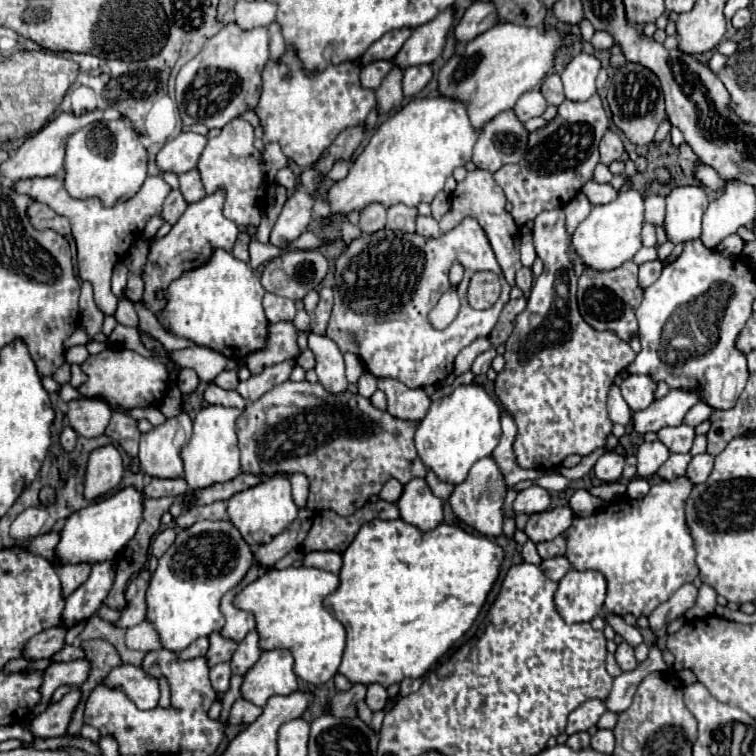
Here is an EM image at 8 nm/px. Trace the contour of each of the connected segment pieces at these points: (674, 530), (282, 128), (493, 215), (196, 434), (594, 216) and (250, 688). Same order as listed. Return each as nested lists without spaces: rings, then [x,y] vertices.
[[[687,476],[675,478],[671,482],[661,480],[651,486],[645,498],[631,500],[629,496],[619,496],[593,516],[577,516],[563,532],[567,538],[565,558],[571,562],[571,566],[577,570],[597,570],[607,578],[605,610],[609,614],[633,614],[635,618],[649,616],[655,610],[655,602],[667,602],[683,584],[693,582],[699,576],[695,544],[685,522],[685,502],[691,488],[693,484]]]
[[[287,46],[279,60],[269,60],[263,68],[263,90],[255,114],[263,126],[263,142],[277,142],[285,156],[299,166],[311,166],[317,162],[321,152],[331,146],[331,142],[339,136],[341,130],[365,122],[371,108],[375,108],[375,92],[363,88],[359,82],[359,60],[341,62],[337,66],[329,66],[323,72],[307,74],[303,62],[299,60],[293,46]]]
[[[475,170],[475,172],[469,172],[467,178],[463,182],[457,184],[455,192],[451,194],[451,210],[441,218],[439,226],[443,232],[449,232],[451,228],[455,228],[465,216],[473,216],[481,222],[481,226],[485,228],[485,234],[489,236],[489,242],[491,242],[491,248],[497,256],[497,262],[501,264],[501,270],[503,270],[503,276],[508,284],[515,286],[515,275],[517,270],[521,268],[521,262],[519,262],[519,240],[521,240],[521,230],[519,226],[513,222],[511,214],[505,210],[505,204],[507,204],[507,198],[501,190],[501,186],[493,180],[493,174],[491,172],[485,172],[485,170]]]
[[[207,406],[193,420],[193,436],[187,442],[187,446],[181,450],[181,458],[185,462],[183,478],[187,480],[191,490],[205,488],[215,482],[231,480],[233,476],[237,476],[241,472],[237,432],[235,432],[235,420],[239,416],[241,416],[241,410],[237,410],[237,408]]]
[[[627,188],[625,192],[621,190],[609,204],[593,206],[591,214],[573,232],[573,248],[577,256],[593,270],[613,270],[631,260],[641,248],[643,210],[643,194],[635,188]]]
[[[265,650],[257,664],[245,674],[241,696],[257,706],[265,706],[271,696],[287,696],[297,690],[293,656],[289,650]]]

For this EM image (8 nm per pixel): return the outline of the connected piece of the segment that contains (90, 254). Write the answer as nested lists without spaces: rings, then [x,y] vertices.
[[[161,174],[147,176],[145,184],[141,186],[141,190],[133,198],[129,198],[125,202],[119,202],[119,204],[115,204],[111,208],[103,206],[103,202],[99,198],[85,198],[85,200],[71,198],[67,194],[67,190],[65,190],[63,178],[59,178],[59,176],[17,180],[15,182],[15,190],[21,192],[21,194],[31,196],[37,202],[47,204],[49,208],[53,208],[61,216],[69,216],[77,249],[76,258],[79,276],[81,276],[81,280],[85,280],[85,282],[89,282],[93,286],[97,308],[105,316],[115,316],[119,300],[111,292],[111,272],[113,272],[113,266],[125,258],[125,254],[129,252],[133,242],[141,236],[149,216],[161,214],[163,200],[171,192],[171,186],[163,180]]]

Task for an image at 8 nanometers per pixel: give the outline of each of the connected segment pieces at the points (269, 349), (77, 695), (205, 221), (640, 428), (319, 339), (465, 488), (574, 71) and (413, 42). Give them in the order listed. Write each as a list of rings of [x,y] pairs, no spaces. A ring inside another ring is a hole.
[[[277,322],[267,326],[267,344],[263,350],[257,350],[247,356],[247,368],[251,374],[261,374],[267,366],[295,358],[299,354],[297,346],[297,328],[293,322]]]
[[[71,690],[65,694],[59,702],[47,706],[47,710],[39,716],[31,716],[31,732],[33,736],[41,738],[53,738],[63,736],[67,732],[67,726],[71,722],[71,716],[81,700],[81,690]]]
[[[221,188],[221,190],[213,192],[211,196],[205,196],[199,202],[189,204],[187,210],[183,212],[183,216],[173,224],[171,232],[167,236],[155,238],[151,242],[151,252],[149,252],[147,264],[143,268],[143,274],[145,274],[143,304],[151,312],[159,312],[165,304],[163,300],[155,300],[155,290],[167,288],[167,284],[173,282],[177,276],[181,276],[181,272],[205,264],[205,260],[209,260],[213,248],[223,248],[227,252],[233,250],[235,240],[239,236],[239,230],[237,230],[235,222],[231,222],[223,216],[223,212],[221,212],[223,202],[225,202],[225,192]]]
[[[673,388],[667,396],[655,400],[649,408],[635,412],[633,426],[639,434],[645,432],[657,432],[657,428],[663,426],[677,426],[683,424],[683,418],[691,406],[695,406],[701,400],[701,394],[697,390],[683,390]]]
[[[309,334],[309,348],[315,354],[315,372],[319,376],[319,382],[327,392],[341,394],[347,390],[347,378],[345,378],[345,366],[343,366],[343,354],[337,348],[337,344],[329,336]]]
[[[487,456],[481,458],[469,472],[467,480],[457,484],[449,504],[453,508],[453,512],[457,514],[457,518],[461,518],[463,522],[467,522],[469,526],[473,526],[477,532],[481,532],[483,536],[499,536],[501,528],[503,528],[503,500],[507,494],[507,484],[505,484],[505,476],[499,468],[499,464]]]
[[[581,52],[571,58],[571,62],[561,72],[565,86],[565,98],[587,100],[595,94],[595,78],[601,70],[601,60],[591,52]]]
[[[447,8],[431,22],[415,28],[393,62],[399,68],[409,68],[419,64],[431,64],[433,60],[437,60],[453,28],[453,16],[455,16],[455,8]]]

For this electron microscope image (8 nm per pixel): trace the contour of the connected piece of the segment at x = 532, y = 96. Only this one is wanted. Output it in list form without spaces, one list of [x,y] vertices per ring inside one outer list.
[[[539,88],[525,92],[513,106],[513,112],[517,112],[517,118],[521,122],[527,122],[533,116],[541,116],[545,110],[547,110],[547,100]]]

